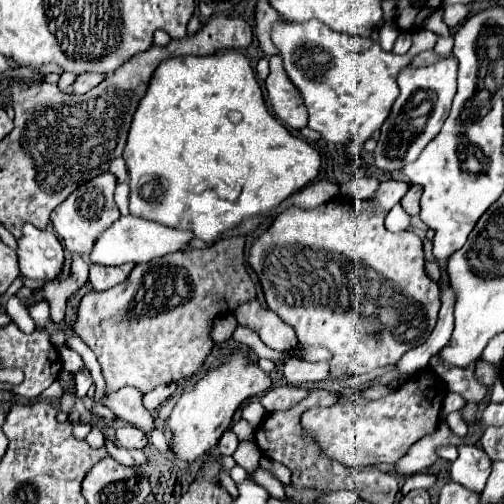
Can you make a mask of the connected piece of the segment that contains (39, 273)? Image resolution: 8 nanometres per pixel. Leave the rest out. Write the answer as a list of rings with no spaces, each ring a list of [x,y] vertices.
[[[34,225],[24,227],[24,235],[18,239],[18,263],[20,263],[20,273],[28,279],[34,281],[54,281],[62,273],[64,265],[64,247],[58,241],[58,237],[50,231],[40,231]]]

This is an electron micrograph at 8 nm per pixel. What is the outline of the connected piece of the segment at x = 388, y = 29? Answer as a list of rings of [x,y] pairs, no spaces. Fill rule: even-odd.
[[[389,21],[382,27],[380,31],[380,45],[386,49],[386,51],[392,51],[392,45],[394,45],[396,39],[398,38],[399,32],[396,25],[392,25],[392,21]]]

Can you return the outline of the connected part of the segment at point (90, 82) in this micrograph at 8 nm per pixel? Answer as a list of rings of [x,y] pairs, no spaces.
[[[84,73],[84,75],[80,75],[80,77],[74,81],[74,85],[72,85],[72,93],[76,93],[76,95],[80,95],[80,93],[88,93],[88,91],[94,89],[96,85],[100,85],[102,81],[104,81],[102,75],[96,75],[96,73]]]

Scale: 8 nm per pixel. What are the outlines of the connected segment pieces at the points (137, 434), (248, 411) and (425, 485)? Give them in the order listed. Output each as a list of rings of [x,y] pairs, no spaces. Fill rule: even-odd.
[[[124,425],[116,429],[116,439],[126,449],[142,449],[148,443],[146,433],[136,425]]]
[[[254,399],[254,401],[250,401],[250,403],[244,407],[242,417],[256,429],[256,427],[264,421],[264,417],[266,417],[266,409],[262,407],[262,403],[260,403],[258,399]]]
[[[414,473],[406,479],[404,485],[408,485],[408,489],[430,489],[436,483],[436,475],[434,473]]]

